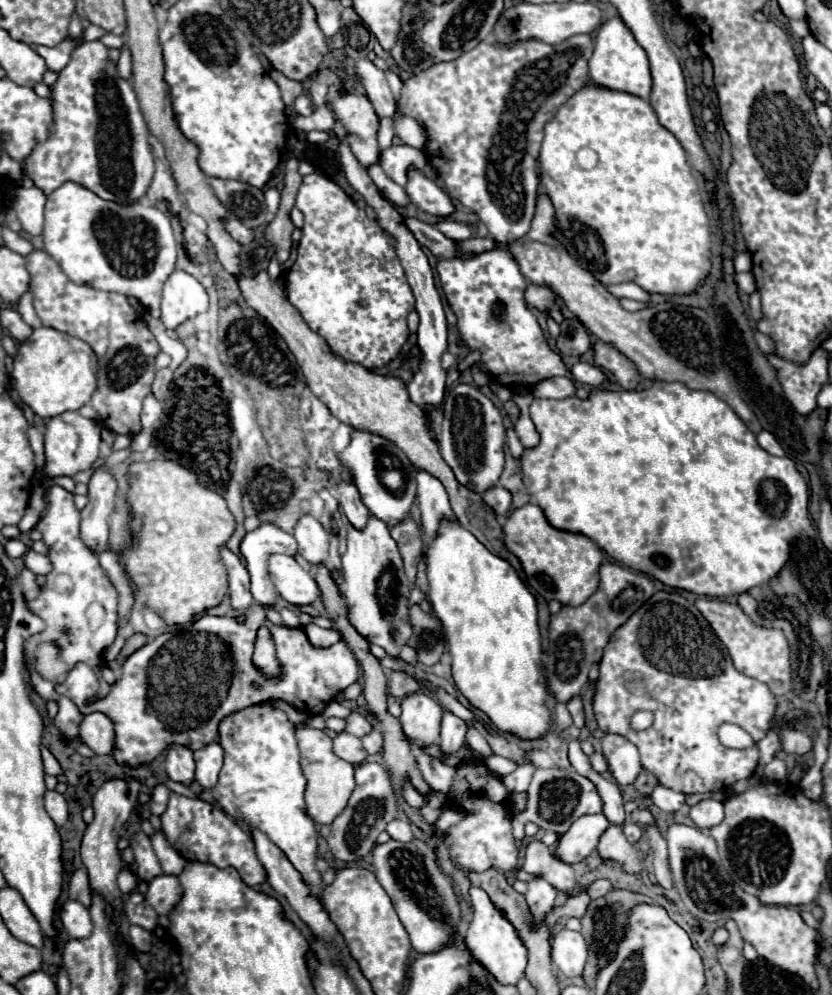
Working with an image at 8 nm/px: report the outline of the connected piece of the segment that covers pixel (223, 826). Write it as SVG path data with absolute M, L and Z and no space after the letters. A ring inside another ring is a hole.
M170 794L170 802L166 812L160 816L162 832L166 834L168 842L188 860L198 860L206 864L214 864L218 868L236 868L244 884L250 888L262 884L266 880L264 866L256 858L254 844L250 834L246 834L236 820L232 820L222 808L212 806L200 798L188 798L182 794Z

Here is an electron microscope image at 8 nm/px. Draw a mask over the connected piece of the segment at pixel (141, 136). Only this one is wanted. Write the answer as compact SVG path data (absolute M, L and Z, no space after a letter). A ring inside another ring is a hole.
M100 40L74 48L70 64L50 86L48 100L52 100L50 136L24 160L24 170L34 186L48 196L60 184L74 182L116 204L142 200L154 176L148 128L132 84L118 76L118 68Z

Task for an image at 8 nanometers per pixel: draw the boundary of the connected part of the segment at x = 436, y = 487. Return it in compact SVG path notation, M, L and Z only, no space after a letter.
M418 472L418 502L420 502L420 512L422 512L422 530L426 536L436 536L436 528L440 526L440 516L448 516L448 520L456 520L448 494L440 480L430 476L428 472Z

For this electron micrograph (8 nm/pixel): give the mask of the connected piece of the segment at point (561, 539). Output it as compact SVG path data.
M526 504L514 510L504 524L504 534L506 548L520 560L530 588L544 600L558 600L562 606L580 606L596 592L600 584L598 568L602 564L602 550L582 534L552 528L540 506Z

